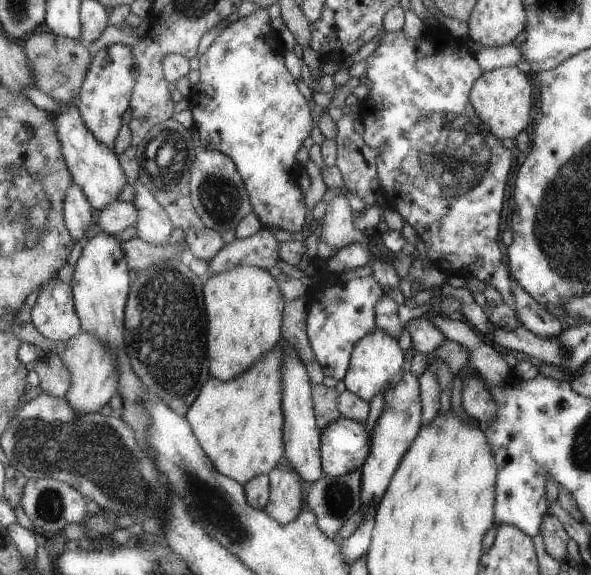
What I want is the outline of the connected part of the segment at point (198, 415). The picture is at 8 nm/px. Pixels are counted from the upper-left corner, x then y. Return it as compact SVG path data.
M280 342L275 344L255 364L232 380L209 379L184 415L217 473L233 478L241 485L253 476L267 476L283 460L281 369L284 351L279 345Z

